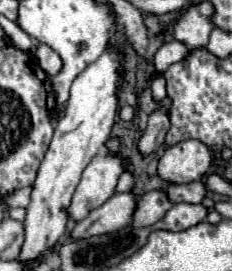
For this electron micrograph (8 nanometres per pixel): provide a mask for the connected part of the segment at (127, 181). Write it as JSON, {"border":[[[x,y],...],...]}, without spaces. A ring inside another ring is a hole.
{"border":[[[124,158],[123,159],[124,171],[119,178],[119,186],[117,186],[117,193],[127,192],[127,190],[131,190],[135,184],[135,180],[132,173],[127,172],[127,170],[125,170],[127,162],[128,160]]]}

